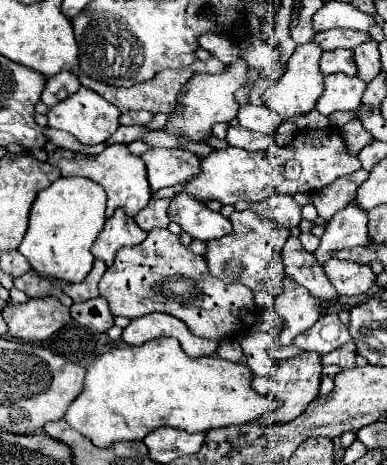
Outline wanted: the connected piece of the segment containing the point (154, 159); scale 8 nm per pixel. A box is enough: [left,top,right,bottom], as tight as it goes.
[142,149,200,191]

